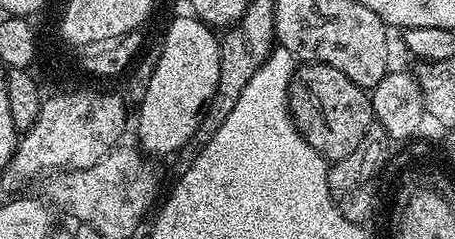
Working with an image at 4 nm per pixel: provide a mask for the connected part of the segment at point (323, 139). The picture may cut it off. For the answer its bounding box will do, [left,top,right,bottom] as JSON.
[290,62,375,162]

